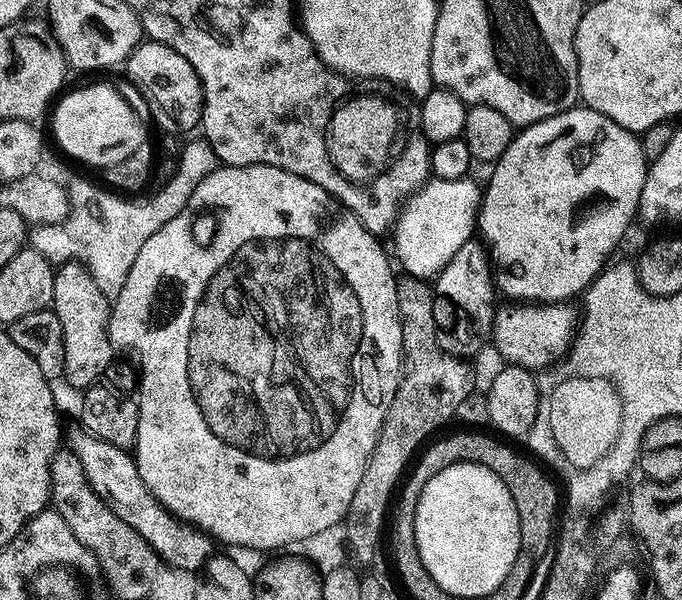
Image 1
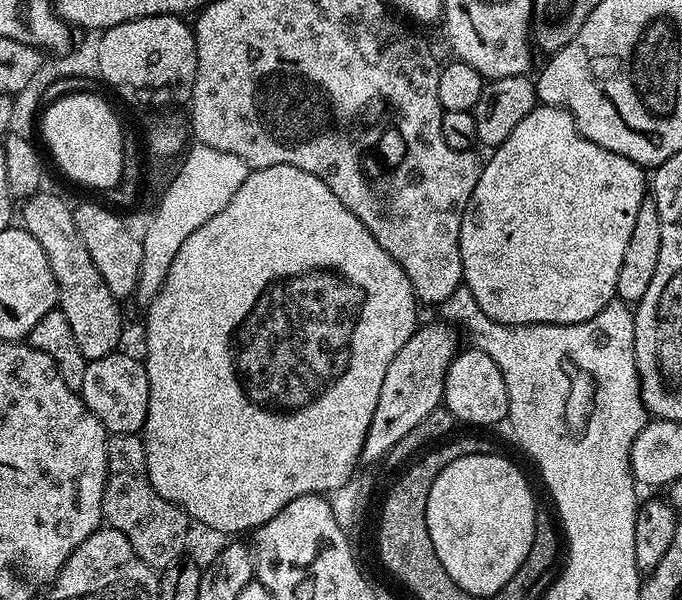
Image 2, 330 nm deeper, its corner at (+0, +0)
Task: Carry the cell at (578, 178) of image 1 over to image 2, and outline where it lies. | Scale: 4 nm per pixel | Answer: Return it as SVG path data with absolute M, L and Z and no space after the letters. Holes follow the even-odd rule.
M547 106L532 108L530 114L526 114L526 118L518 122L518 126L514 126L510 138L506 138L506 142L499 144L489 156L492 157L485 159L480 169L478 186L474 186L474 194L470 194L460 231L463 283L470 290L470 294L474 294L474 302L478 302L484 313L499 324L577 324L586 322L586 318L594 318L594 314L601 312L616 296L618 269L622 267L622 257L626 254L626 246L630 242L630 233L634 230L638 210L646 198L645 169L630 158L614 154L587 140L577 130L572 115L564 108Z

